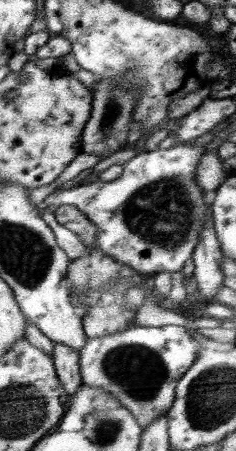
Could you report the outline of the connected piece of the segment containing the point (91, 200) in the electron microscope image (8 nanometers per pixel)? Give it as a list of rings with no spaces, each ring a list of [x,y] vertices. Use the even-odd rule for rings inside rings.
[[[176,145],[171,149],[142,151],[132,160],[124,164],[123,174],[113,182],[93,182],[87,186],[77,185],[68,190],[53,192],[38,206],[39,216],[49,225],[56,244],[65,252],[70,260],[75,260],[85,253],[83,242],[71,230],[58,223],[56,210],[63,205],[77,207],[97,227],[97,249],[101,253],[122,262],[125,266],[136,270],[147,277],[159,272],[181,272],[185,262],[192,257],[202,226],[206,222],[208,206],[203,201],[204,190],[195,180],[195,171],[206,153],[203,146]]]

